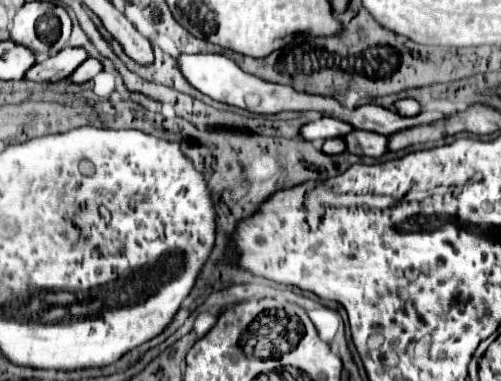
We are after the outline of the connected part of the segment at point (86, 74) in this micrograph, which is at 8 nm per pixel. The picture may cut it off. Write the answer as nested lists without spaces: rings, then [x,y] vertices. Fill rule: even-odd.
[[[88,58],[88,60],[84,60],[82,66],[78,66],[78,68],[72,72],[72,76],[70,76],[68,80],[82,84],[82,82],[86,82],[86,80],[92,80],[102,68],[104,68],[104,66],[102,66],[100,60],[96,60],[96,58]]]

